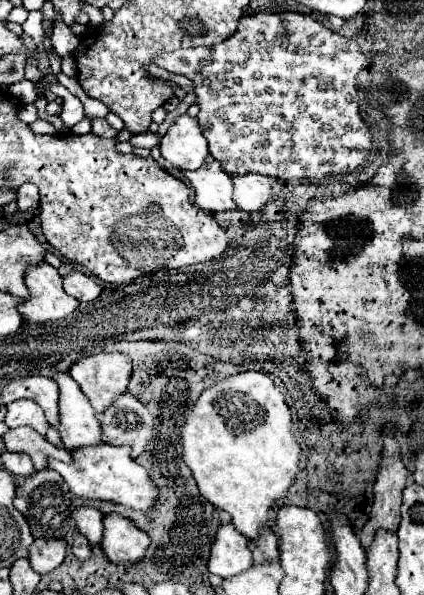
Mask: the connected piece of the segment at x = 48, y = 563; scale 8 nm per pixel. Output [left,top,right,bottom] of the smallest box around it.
[29,540,65,574]

